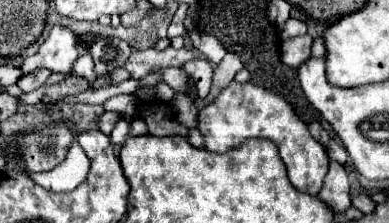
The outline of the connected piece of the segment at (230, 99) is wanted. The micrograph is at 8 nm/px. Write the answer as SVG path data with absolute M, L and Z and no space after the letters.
M232 80L214 102L206 104L198 114L198 130L204 138L204 148L212 152L226 152L230 146L238 146L246 138L270 138L278 144L280 156L288 168L290 182L308 194L318 194L322 180L328 172L326 148L310 134L308 124L304 124L294 108L274 90L254 86L250 82L240 84Z

